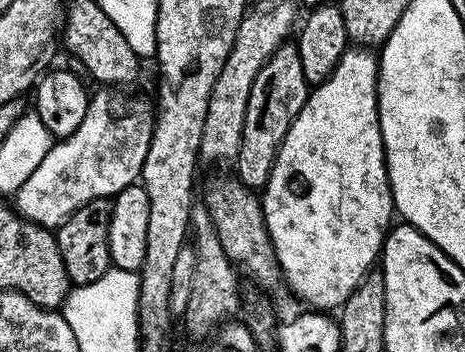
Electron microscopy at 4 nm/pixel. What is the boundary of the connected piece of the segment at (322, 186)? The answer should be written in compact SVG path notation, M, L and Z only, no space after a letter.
M357 45L343 53L339 65L335 65L335 69L329 74L328 79L316 84L310 90L303 109L299 109L295 121L291 121L291 129L287 129L287 137L283 137L281 148L275 157L275 165L271 169L271 177L263 189L263 194L260 196L261 208L265 214L267 233L271 237L277 260L281 266L284 286L286 288L289 286L303 302L309 303L305 305L313 309L337 309L340 308L342 303L347 301L347 297L351 297L351 293L361 284L363 277L374 270L381 254L381 249L385 246L385 237L389 234L391 224L394 222L392 219L395 219L393 194L389 188L389 174L385 168L385 146L381 136L379 109L377 108L378 66L378 56L364 46Z

